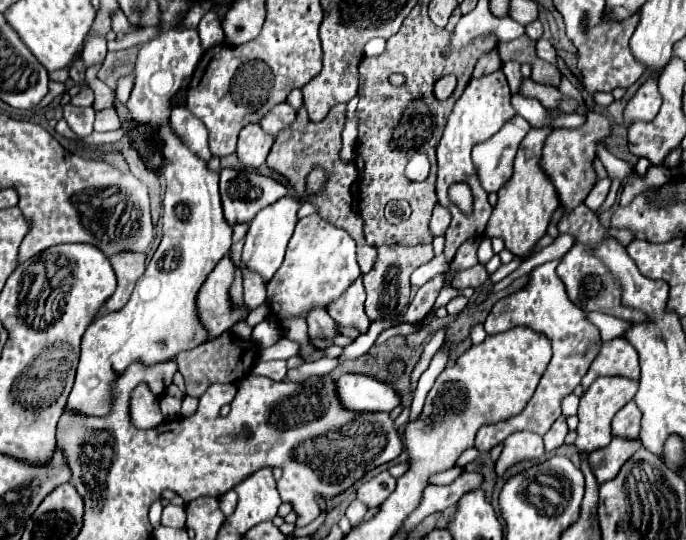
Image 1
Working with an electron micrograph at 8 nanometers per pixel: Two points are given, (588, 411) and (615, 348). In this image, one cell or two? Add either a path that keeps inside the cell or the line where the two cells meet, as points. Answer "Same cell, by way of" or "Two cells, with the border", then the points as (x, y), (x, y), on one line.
Two cells, with the border (585, 392), (590, 388), (590, 385), (598, 377), (601, 376), (625, 376), (625, 378), (639, 380)

